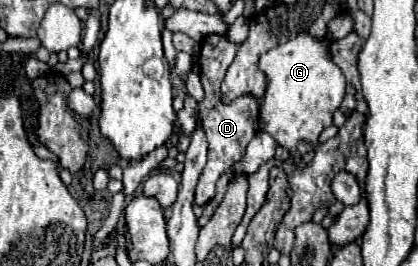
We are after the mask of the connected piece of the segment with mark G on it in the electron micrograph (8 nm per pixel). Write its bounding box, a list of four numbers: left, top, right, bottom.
[259,37,345,157]

